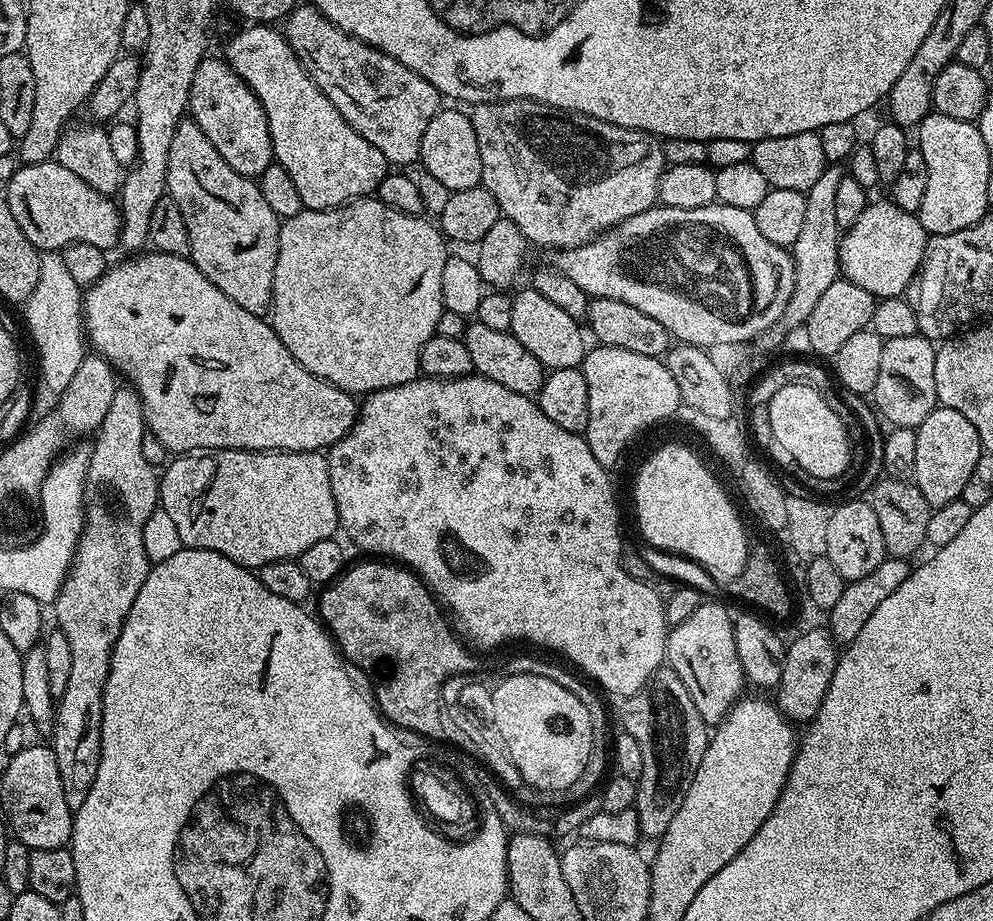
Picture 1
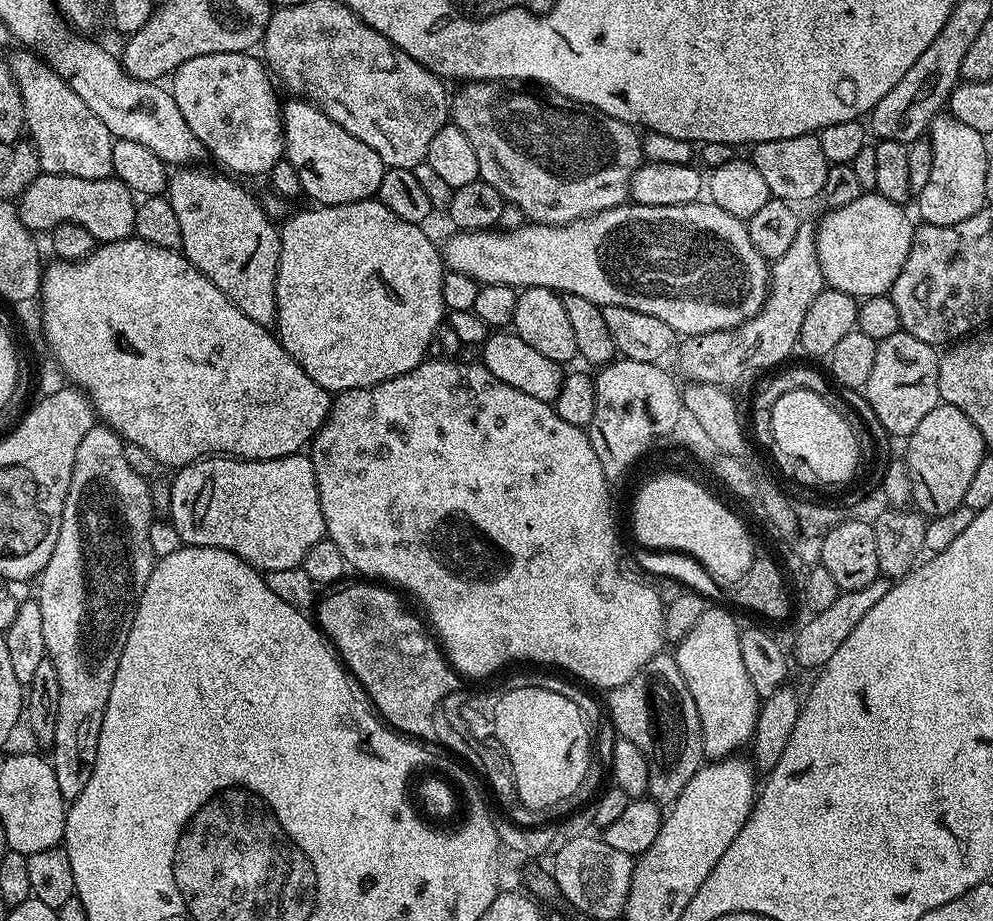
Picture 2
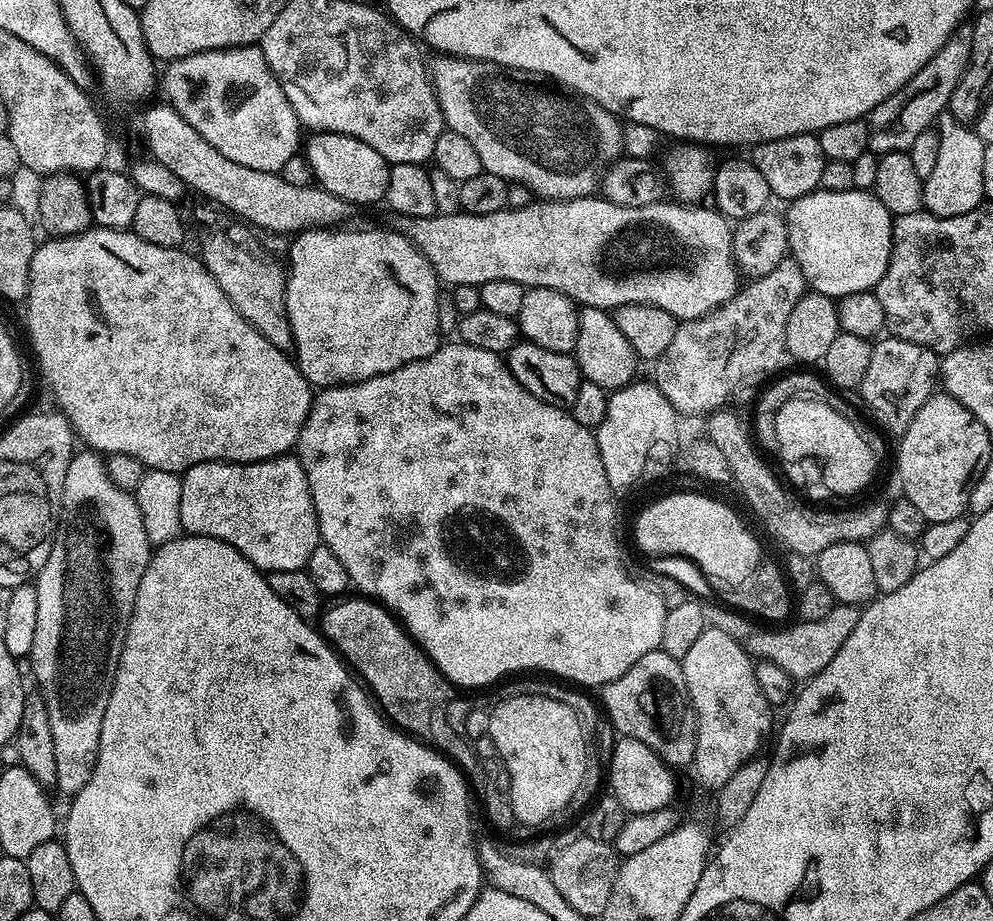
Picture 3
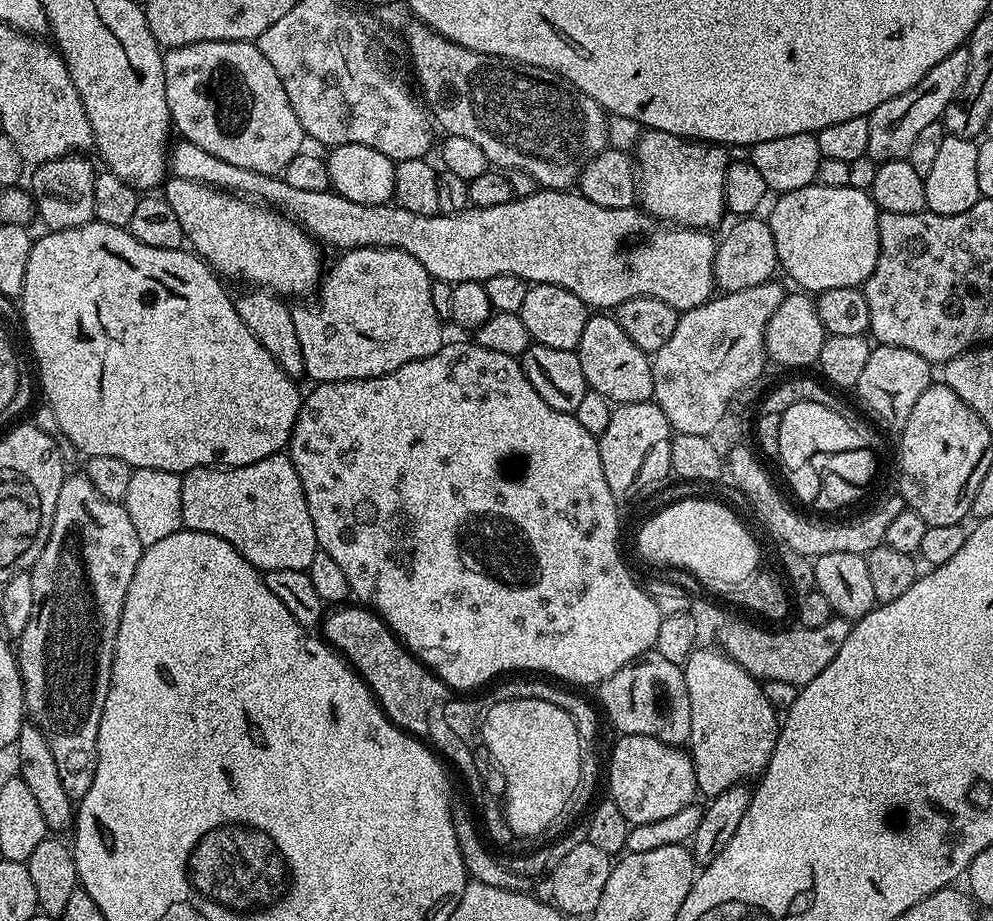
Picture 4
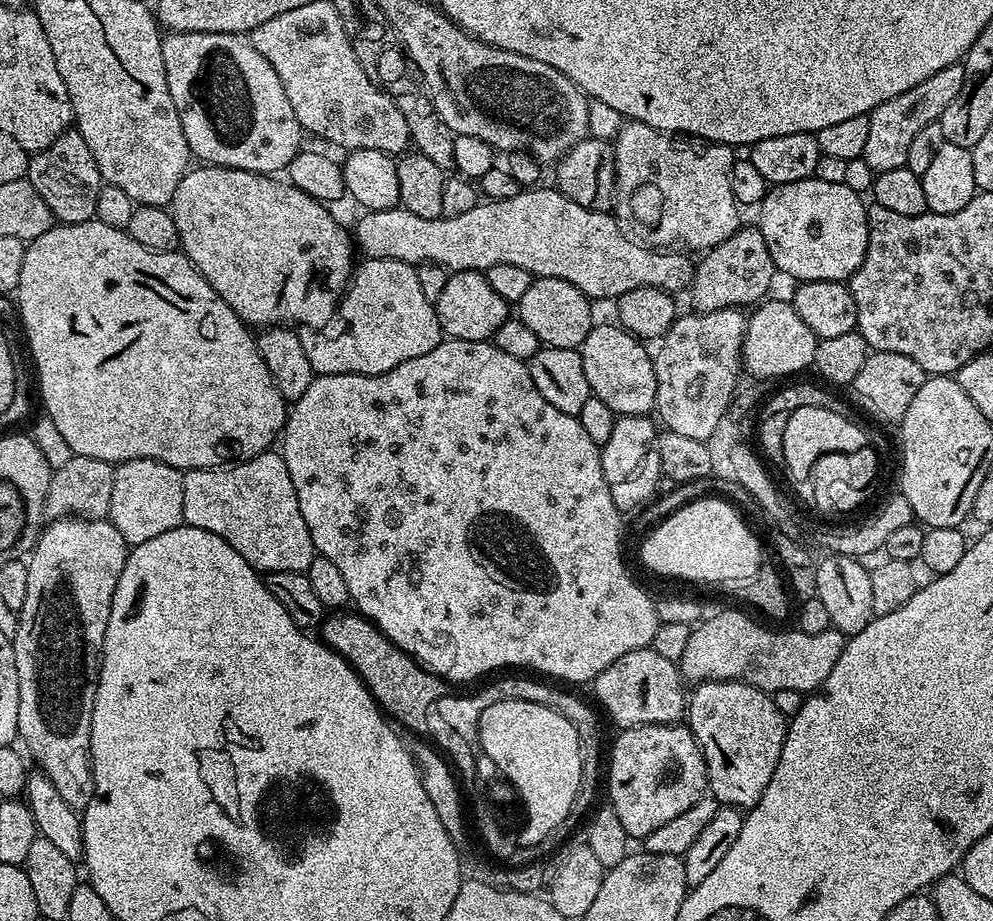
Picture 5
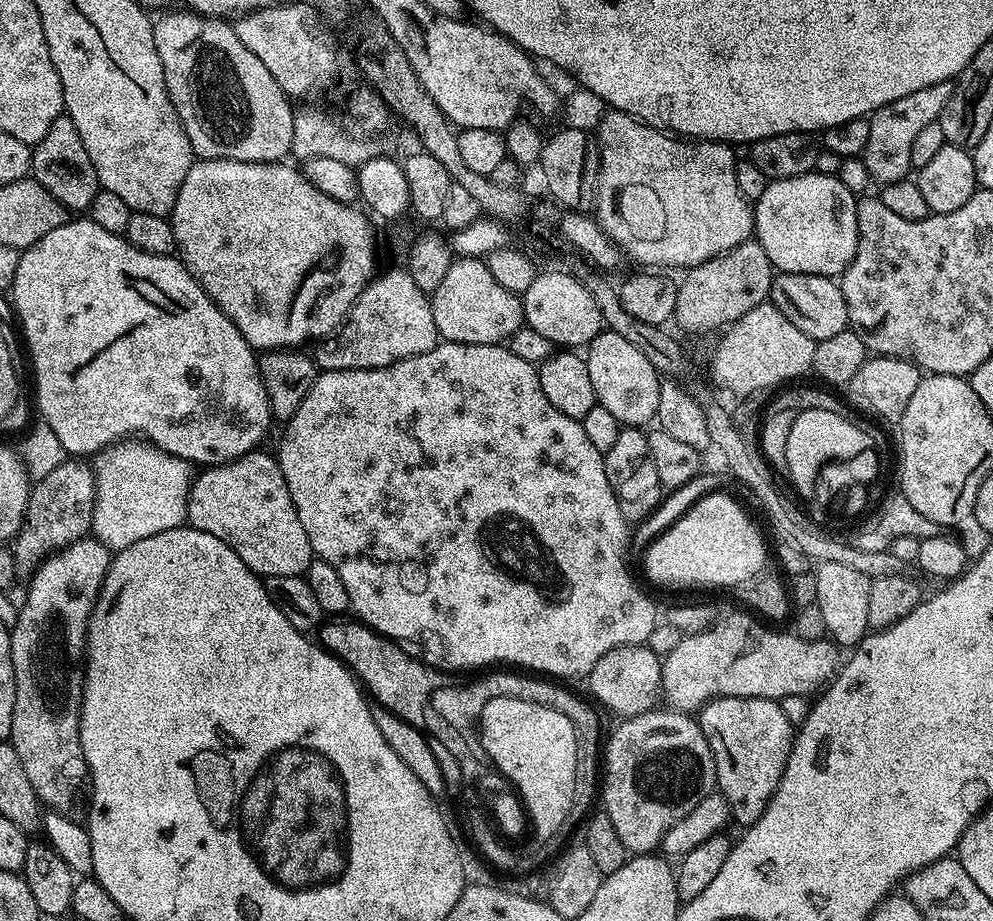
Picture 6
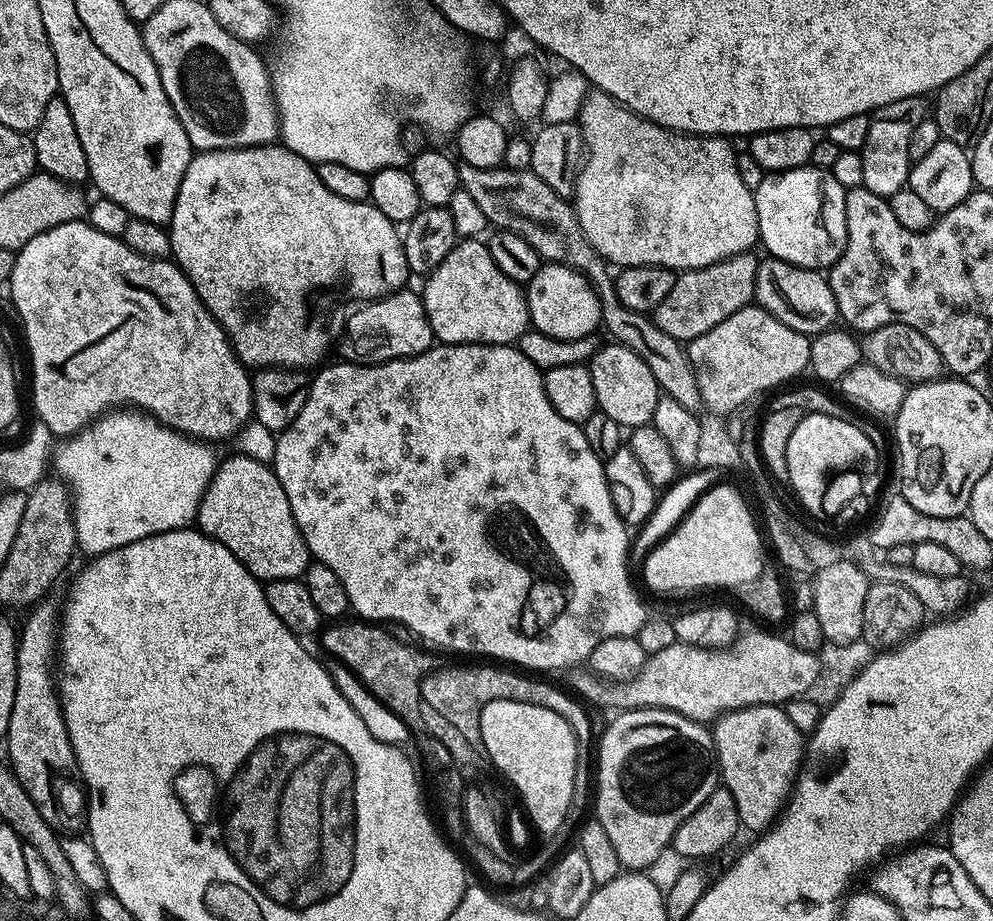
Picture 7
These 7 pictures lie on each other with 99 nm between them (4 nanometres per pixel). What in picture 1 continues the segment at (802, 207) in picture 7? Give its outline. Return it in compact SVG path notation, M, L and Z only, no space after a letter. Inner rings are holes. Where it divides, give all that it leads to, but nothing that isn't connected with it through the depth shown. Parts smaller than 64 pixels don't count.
M884 198L877 202L869 202L866 210L858 214L858 222L850 226L840 238L840 270L843 279L854 282L854 286L862 286L862 290L870 290L877 298L886 296L904 296L916 279L920 264L924 261L924 251L928 245L929 233L924 231L919 215L902 210L891 199Z

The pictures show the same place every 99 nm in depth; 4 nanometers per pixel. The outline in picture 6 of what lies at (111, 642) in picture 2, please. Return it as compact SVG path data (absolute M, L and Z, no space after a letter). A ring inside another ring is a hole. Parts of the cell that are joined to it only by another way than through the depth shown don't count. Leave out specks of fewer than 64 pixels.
M83 538L76 540L70 546L52 553L47 560L34 572L30 578L32 585L28 588L28 597L24 605L19 605L16 614L16 623L11 625L12 637L12 665L14 666L14 678L16 679L16 697L14 698L14 718L12 719L12 735L10 743L13 750L18 754L18 762L22 762L22 770L26 770L26 778L30 778L30 786L34 786L34 794L37 800L48 812L56 812L67 820L79 821L86 812L86 781L89 779L88 764L84 761L82 746L80 745L80 697L84 693L84 673L79 665L86 656L86 635L88 632L88 618L92 612L92 606L100 586L104 581L104 573L108 570L110 549L95 538Z

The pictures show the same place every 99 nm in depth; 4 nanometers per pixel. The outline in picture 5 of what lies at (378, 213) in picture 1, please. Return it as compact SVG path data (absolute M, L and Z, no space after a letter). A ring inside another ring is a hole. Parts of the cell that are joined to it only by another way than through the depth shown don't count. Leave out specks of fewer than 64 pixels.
M365 259L364 265L353 271L351 281L338 305L339 319L344 319L344 332L337 336L320 336L312 334L304 340L306 358L310 358L310 366L316 376L330 374L362 374L377 376L386 374L386 370L394 370L394 366L402 366L402 362L410 362L410 358L422 358L422 354L430 354L434 346L442 339L435 303L427 300L418 280L417 269L406 262L397 260Z

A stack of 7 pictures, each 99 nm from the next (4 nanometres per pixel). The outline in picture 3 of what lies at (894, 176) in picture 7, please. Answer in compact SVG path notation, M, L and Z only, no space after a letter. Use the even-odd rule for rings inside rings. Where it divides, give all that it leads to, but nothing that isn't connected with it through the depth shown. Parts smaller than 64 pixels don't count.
M965 22L958 25L942 50L938 50L938 54L934 54L934 58L930 58L930 62L926 62L926 66L922 66L922 70L918 70L918 74L914 74L914 78L910 78L906 86L902 86L902 90L890 94L890 98L874 106L872 113L866 117L868 147L871 151L877 154L906 152L910 146L914 146L914 138L918 138L918 134L939 121L940 113L947 109L954 94L954 86L958 86L970 62L970 50L973 46L972 24Z

